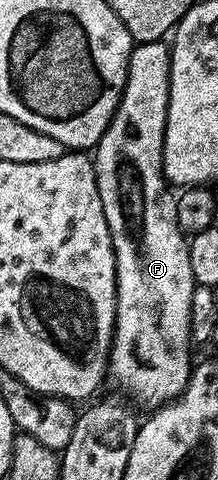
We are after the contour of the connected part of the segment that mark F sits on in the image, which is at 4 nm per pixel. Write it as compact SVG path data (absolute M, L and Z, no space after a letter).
M137 43L133 47L120 105L94 149L96 185L116 255L116 330L112 333L112 352L108 355L110 376L148 410L155 410L182 395L194 367L190 298L197 283L190 270L186 233L178 222L177 197L174 192L172 196L173 189L164 174L171 61L167 43Z

